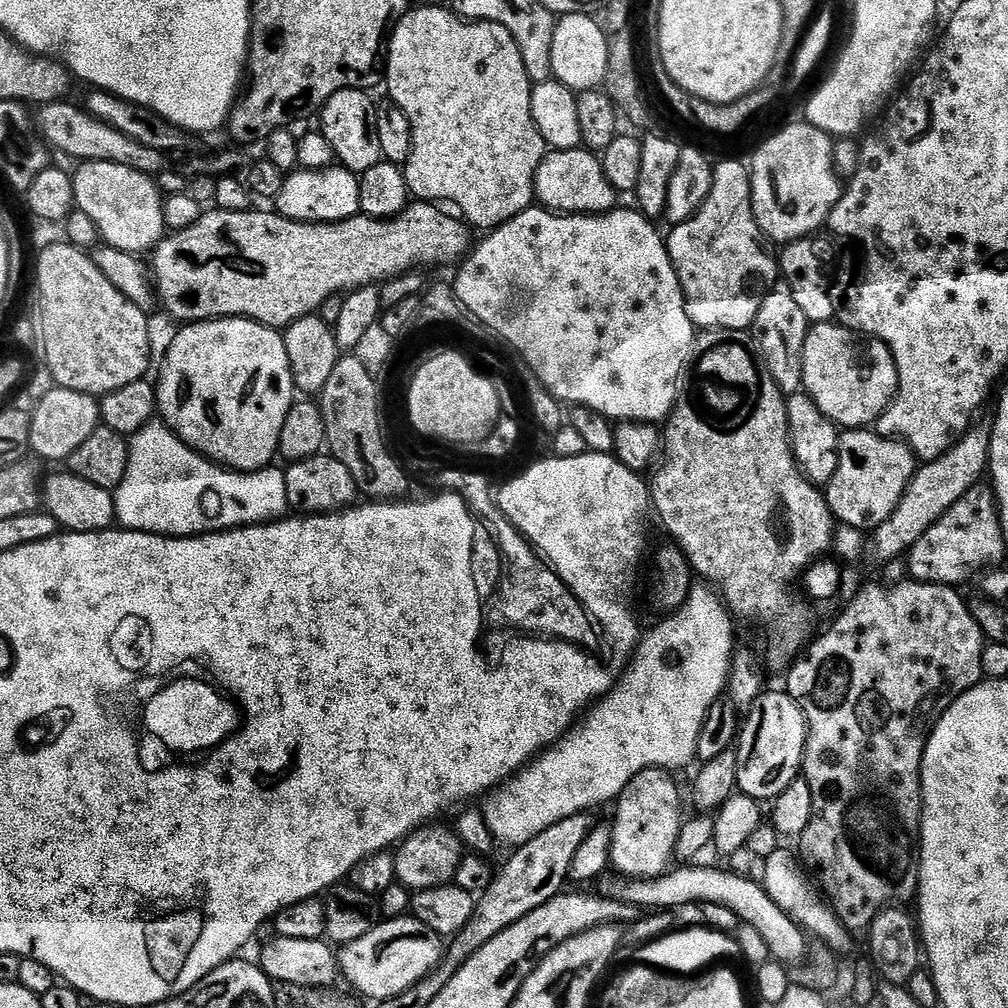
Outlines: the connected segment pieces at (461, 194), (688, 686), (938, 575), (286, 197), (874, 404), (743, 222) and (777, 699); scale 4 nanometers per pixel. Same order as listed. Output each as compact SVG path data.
M413 7L395 21L394 27L390 32L390 39L386 44L386 84L388 80L388 92L392 95L389 97L391 103L397 104L402 110L402 114L406 114L406 118L410 118L410 126L412 127L410 158L402 166L404 177L408 183L409 193L417 201L431 202L437 206L453 204L457 208L455 211L473 229L476 227L484 228L483 230L491 230L499 228L507 220L513 220L514 217L522 214L527 208L533 207L534 204L536 171L542 162L542 158L546 155L544 139L542 134L538 134L538 126L534 126L534 118L530 110L530 98L532 97L534 85L532 79L528 77L528 71L522 62L522 54L510 34L510 30L485 20L461 20L455 11L449 10L447 7L445 8Z
M693 586L681 608L663 619L661 624L641 635L628 667L612 691L587 709L557 744L544 749L532 763L525 764L512 779L504 781L483 801L486 826L497 845L509 844L509 849L515 850L530 842L530 838L538 838L538 834L554 826L554 822L562 822L562 818L587 813L592 810L588 808L596 808L599 804L611 805L642 770L684 768L696 760L702 722L706 722L710 706L725 695L728 687L734 655L734 618L715 588Z
M987 483L972 488L914 542L906 554L908 572L917 584L947 584L961 586L975 572L995 569L1004 560L1006 537L1000 529L1000 509L996 506L996 494Z
M329 166L322 169L303 169L285 175L281 192L274 199L274 208L287 220L303 224L336 224L361 215L360 182L357 173L343 166Z
M840 322L809 327L802 358L802 388L809 398L841 430L864 430L887 412L900 385L898 366L888 345L875 338L862 338Z
M724 160L721 164L717 163L712 170L712 185L710 186L710 194L706 198L706 202L701 206L699 212L696 212L689 220L675 225L671 229L672 233L667 233L666 243L668 253L670 254L670 262L674 266L674 270L678 274L678 282L682 286L682 294L686 302L686 310L690 314L693 324L700 330L715 330L717 332L743 332L751 329L753 322L758 318L758 310L762 306L764 296L773 284L778 280L778 260L774 255L773 249L766 243L766 237L761 232L758 222L754 218L754 210L752 209L752 173L749 165L744 164L740 160Z
M761 691L759 698L746 710L734 744L737 789L759 802L775 800L790 782L798 779L804 767L804 747L808 741L808 723L798 702L794 702L787 691L768 691Z

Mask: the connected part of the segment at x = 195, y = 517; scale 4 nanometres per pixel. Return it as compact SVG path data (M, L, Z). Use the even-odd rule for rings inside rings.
M163 422L147 424L128 445L126 478L114 490L116 519L121 529L149 532L159 536L205 536L207 532L226 532L230 528L249 528L252 524L271 524L289 511L284 468L259 468L256 472L234 472L207 460L172 433Z

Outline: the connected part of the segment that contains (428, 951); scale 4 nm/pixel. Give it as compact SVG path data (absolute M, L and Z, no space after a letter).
M411 914L380 922L363 934L362 938L343 945L338 952L340 976L348 979L362 995L369 996L373 1002L401 996L425 980L436 971L446 951L442 937Z

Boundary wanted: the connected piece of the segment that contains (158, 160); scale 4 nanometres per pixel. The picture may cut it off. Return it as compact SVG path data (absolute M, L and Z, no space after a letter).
M56 101L43 104L37 109L34 118L37 123L37 131L51 151L78 158L77 161L80 162L114 162L116 165L130 166L131 169L151 176L159 176L158 174L169 171L170 160L169 158L167 160L164 153L130 138L122 131L68 103Z

